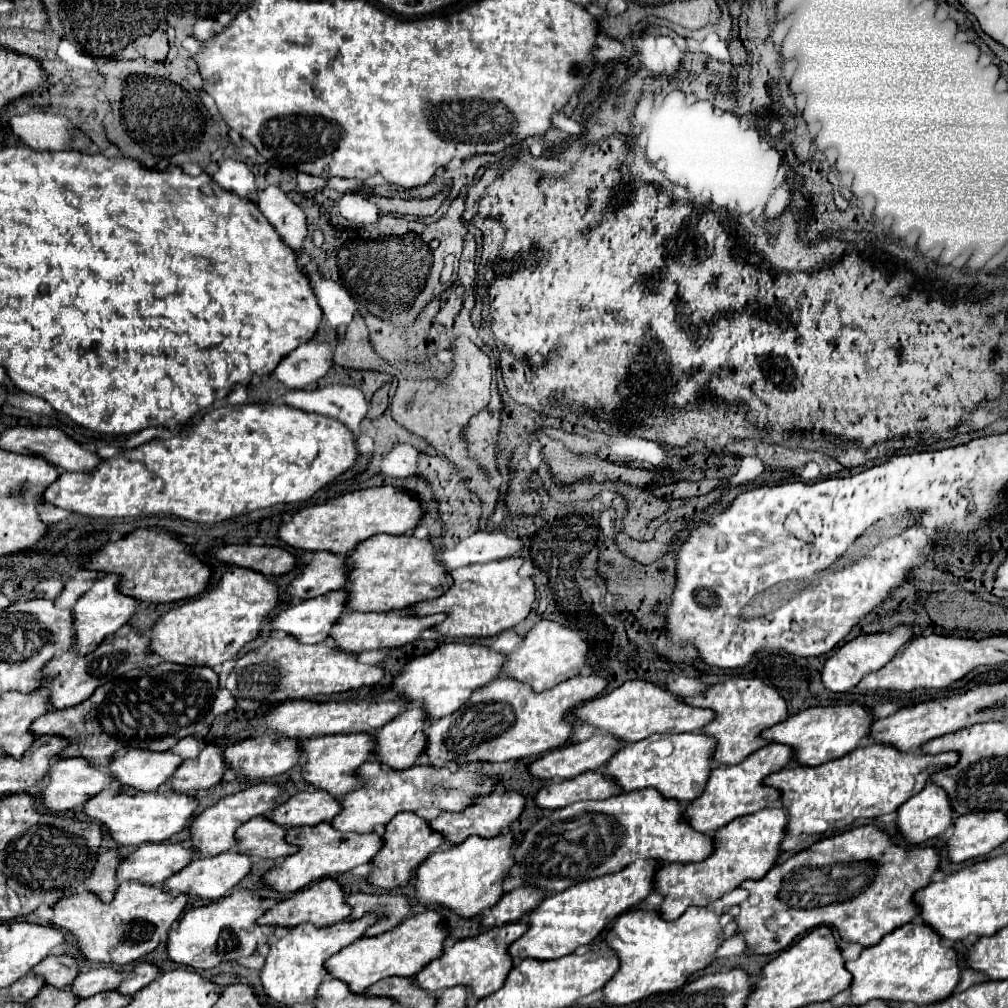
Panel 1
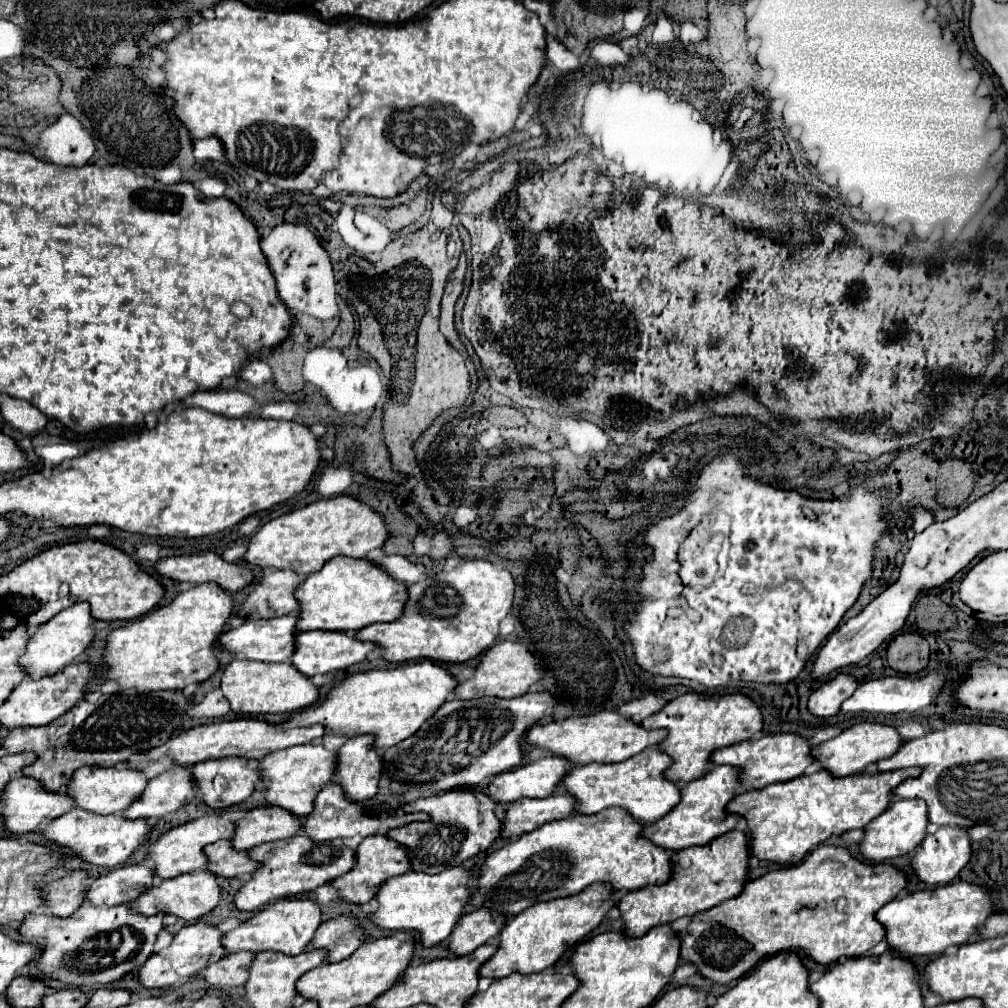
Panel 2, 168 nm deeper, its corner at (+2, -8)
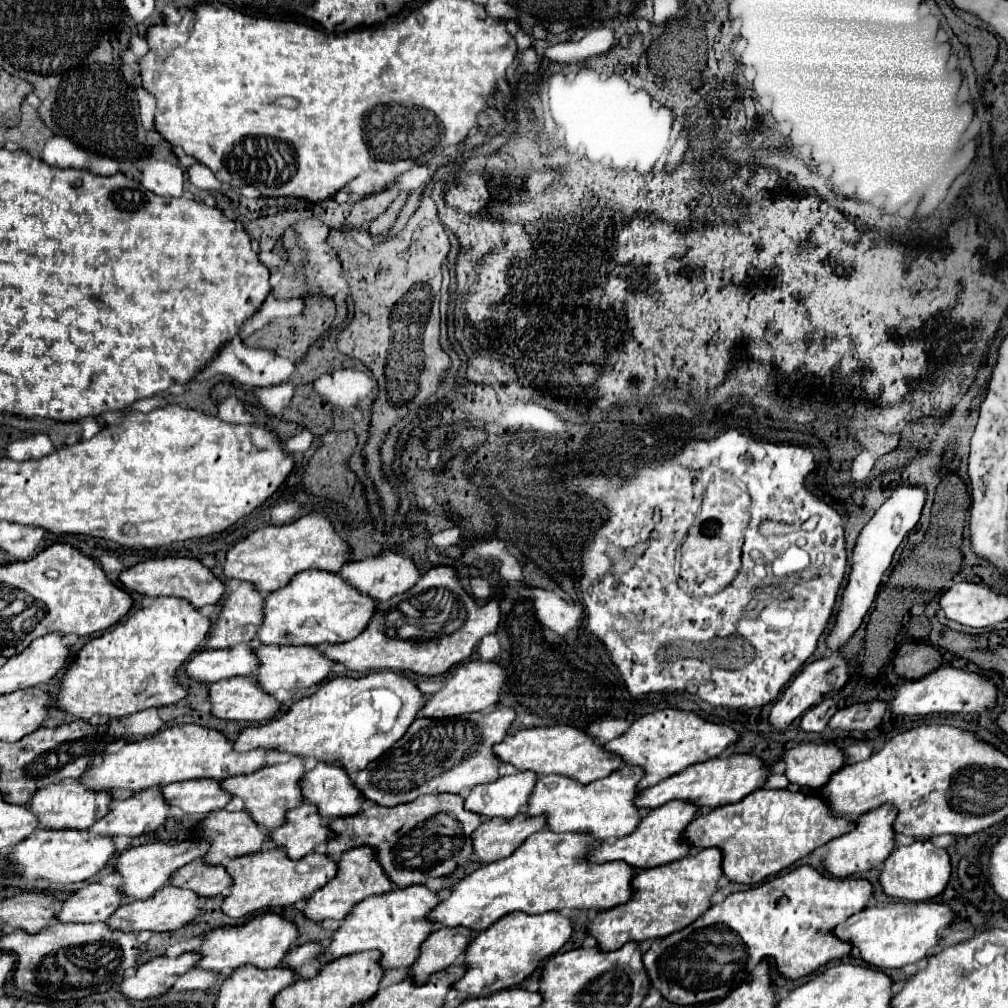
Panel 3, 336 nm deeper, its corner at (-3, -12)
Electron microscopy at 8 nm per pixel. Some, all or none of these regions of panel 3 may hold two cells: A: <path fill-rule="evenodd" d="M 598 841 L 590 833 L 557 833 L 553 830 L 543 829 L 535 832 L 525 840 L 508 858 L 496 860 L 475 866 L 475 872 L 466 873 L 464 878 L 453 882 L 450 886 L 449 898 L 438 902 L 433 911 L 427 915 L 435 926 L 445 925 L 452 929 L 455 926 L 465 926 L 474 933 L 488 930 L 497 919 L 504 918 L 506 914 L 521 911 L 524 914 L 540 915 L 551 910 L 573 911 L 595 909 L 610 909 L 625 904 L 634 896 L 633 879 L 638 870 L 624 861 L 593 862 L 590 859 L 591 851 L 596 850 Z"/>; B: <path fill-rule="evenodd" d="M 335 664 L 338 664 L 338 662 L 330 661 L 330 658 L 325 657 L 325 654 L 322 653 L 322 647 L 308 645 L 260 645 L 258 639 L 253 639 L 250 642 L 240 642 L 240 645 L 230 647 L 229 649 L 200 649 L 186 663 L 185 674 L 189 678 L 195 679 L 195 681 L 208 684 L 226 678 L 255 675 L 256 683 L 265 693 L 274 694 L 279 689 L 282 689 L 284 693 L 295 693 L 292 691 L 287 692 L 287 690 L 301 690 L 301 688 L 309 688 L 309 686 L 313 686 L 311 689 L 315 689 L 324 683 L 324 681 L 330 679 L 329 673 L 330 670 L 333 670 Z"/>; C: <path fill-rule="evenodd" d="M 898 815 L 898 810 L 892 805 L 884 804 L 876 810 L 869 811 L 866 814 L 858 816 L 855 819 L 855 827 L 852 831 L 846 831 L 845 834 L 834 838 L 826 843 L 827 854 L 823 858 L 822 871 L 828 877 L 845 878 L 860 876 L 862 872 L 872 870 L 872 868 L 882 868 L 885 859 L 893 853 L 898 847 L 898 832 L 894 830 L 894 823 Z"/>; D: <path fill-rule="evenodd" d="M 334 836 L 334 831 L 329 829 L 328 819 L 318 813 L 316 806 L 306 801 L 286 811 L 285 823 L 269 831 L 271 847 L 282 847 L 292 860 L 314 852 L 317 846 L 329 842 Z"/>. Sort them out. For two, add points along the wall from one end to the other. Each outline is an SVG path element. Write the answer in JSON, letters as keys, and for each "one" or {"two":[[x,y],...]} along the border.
{"A":"one","B":{"two":[[259,644],[254,651],[258,661],[255,674]]},"C":"one","D":"one"}

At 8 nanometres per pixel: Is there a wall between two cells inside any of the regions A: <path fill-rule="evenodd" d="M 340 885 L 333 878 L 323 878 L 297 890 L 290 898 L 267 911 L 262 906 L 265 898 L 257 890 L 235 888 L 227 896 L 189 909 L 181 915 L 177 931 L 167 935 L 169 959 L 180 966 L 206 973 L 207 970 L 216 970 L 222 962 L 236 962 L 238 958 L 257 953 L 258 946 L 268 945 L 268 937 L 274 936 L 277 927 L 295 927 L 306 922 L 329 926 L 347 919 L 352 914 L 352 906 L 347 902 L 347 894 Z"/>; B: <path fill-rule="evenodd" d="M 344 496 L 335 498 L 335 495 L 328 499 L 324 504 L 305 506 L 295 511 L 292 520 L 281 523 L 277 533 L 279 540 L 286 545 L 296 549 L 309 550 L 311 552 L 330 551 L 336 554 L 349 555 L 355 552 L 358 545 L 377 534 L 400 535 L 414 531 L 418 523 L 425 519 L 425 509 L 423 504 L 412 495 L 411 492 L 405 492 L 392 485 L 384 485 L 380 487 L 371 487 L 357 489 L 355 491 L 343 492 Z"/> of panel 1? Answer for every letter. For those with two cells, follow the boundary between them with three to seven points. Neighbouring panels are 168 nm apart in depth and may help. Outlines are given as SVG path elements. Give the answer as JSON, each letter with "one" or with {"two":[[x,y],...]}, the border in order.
{"A":{"two":[[267,911],[257,921],[261,924],[273,924],[276,927]]},"B":"one"}

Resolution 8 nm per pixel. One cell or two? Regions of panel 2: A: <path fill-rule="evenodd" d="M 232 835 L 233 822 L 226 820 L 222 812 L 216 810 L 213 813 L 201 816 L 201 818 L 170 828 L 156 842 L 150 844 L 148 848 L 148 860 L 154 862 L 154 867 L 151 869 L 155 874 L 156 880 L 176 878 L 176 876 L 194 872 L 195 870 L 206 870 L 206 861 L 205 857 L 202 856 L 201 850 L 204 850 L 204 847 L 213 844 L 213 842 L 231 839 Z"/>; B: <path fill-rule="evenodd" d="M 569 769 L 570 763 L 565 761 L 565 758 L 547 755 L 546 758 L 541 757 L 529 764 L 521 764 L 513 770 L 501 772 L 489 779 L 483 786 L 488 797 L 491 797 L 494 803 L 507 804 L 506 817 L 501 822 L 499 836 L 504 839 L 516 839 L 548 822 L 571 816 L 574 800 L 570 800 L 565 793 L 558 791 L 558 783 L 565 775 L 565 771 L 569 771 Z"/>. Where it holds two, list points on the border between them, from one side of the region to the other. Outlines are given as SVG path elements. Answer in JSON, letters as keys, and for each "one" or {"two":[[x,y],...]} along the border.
{"A":"one","B":{"two":[[558,791],[554,791],[544,797],[522,797],[507,804]]}}

